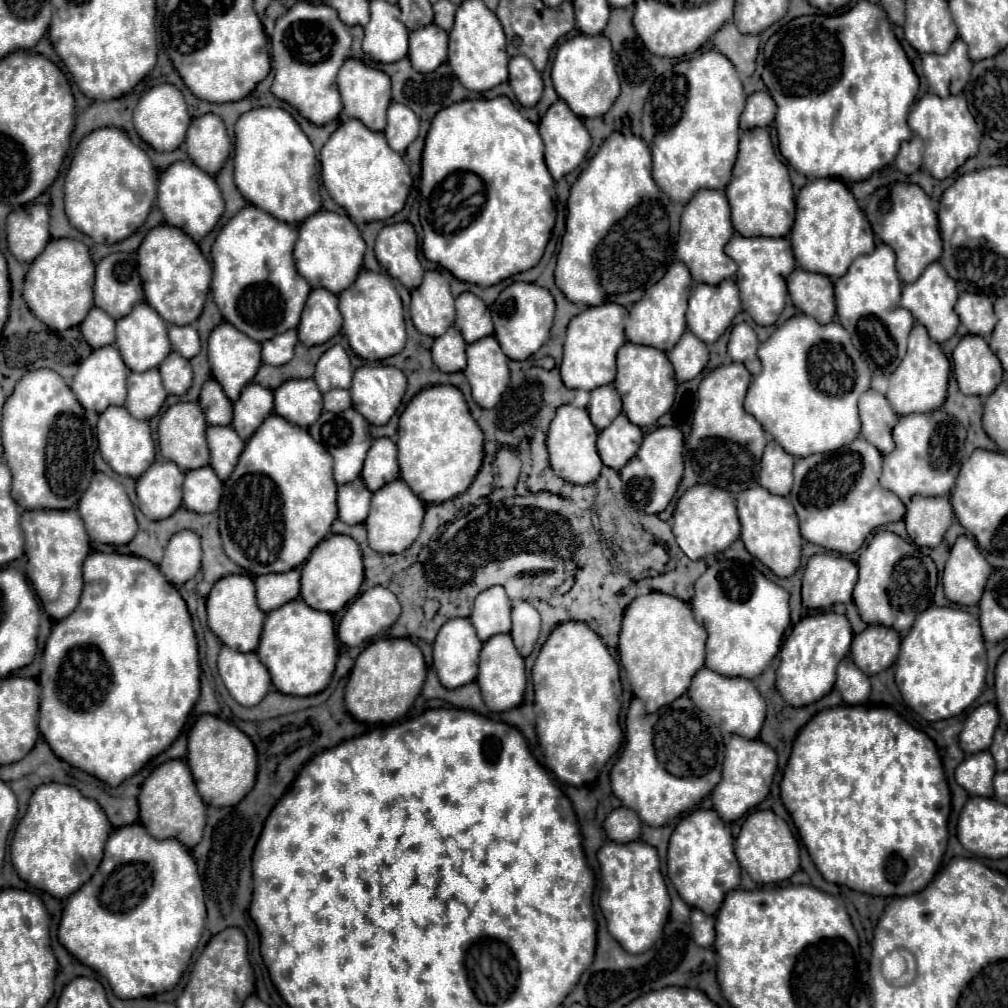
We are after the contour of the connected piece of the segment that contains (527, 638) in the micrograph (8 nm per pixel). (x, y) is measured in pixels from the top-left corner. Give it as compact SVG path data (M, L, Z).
M518 602L512 608L512 630L510 636L514 638L514 646L526 658L540 636L540 614L530 602Z

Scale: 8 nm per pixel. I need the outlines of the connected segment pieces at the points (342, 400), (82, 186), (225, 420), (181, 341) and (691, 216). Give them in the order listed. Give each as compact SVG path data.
M330 390L324 394L324 410L330 412L342 412L352 406L350 392L348 390Z
M98 128L76 146L64 180L64 202L70 224L94 242L114 244L132 236L148 218L156 200L158 172L148 154L132 144L120 128Z
M214 378L204 382L198 402L202 406L202 412L206 414L208 424L220 424L220 426L230 424L232 402L226 398L224 390L218 386L218 382L214 382Z
M168 326L168 338L172 342L174 352L182 354L184 358L192 358L200 352L200 340L194 326Z
M698 190L694 198L684 206L680 216L680 232L676 256L684 262L696 282L718 284L736 274L736 262L724 254L726 242L732 238L734 228L730 222L730 206L722 190Z

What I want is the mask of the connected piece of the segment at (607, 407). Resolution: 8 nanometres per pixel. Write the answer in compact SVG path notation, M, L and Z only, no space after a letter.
M612 384L600 386L590 392L590 402L588 402L586 410L588 410L594 426L598 430L604 430L622 412L622 400L618 398L618 392L614 390Z

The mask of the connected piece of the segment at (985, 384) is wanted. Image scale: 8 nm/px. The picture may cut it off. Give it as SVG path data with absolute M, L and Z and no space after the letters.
M978 334L964 336L952 352L954 376L964 394L988 396L1002 380L1002 366Z

